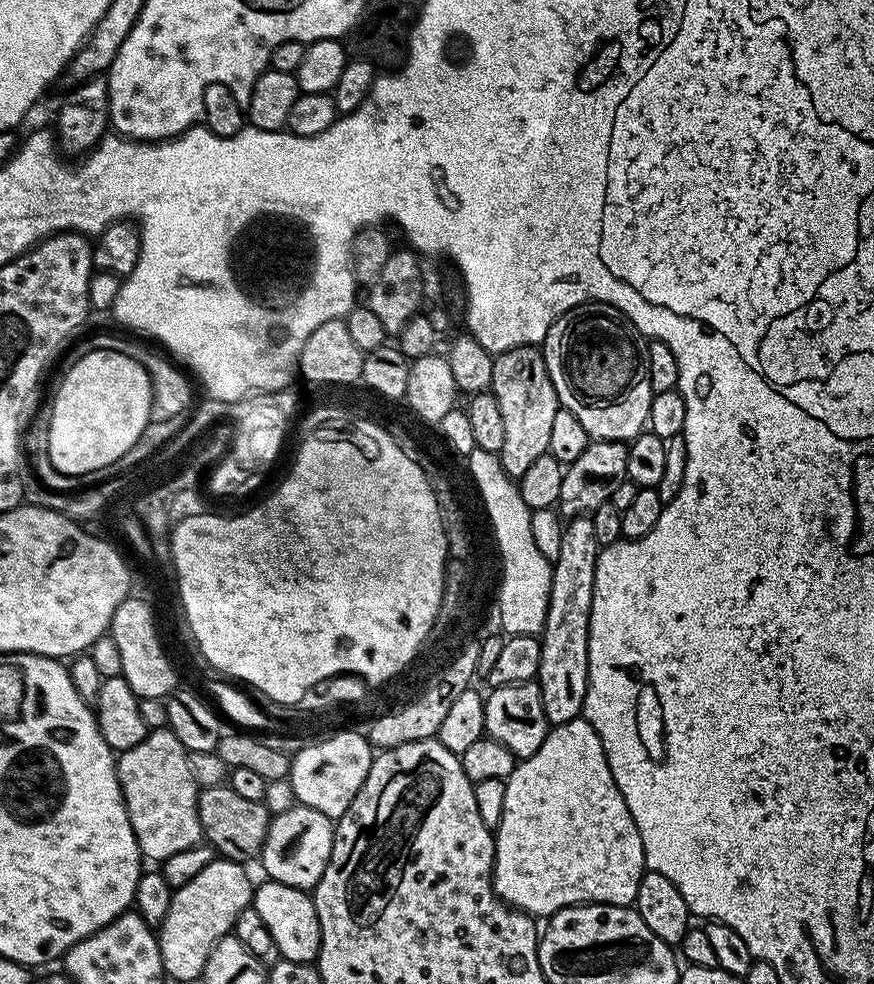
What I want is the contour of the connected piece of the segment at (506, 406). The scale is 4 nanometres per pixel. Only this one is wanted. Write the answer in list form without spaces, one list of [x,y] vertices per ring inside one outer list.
[[[535,345],[514,347],[494,357],[490,390],[501,407],[505,425],[505,445],[498,453],[508,476],[518,480],[535,458],[548,451],[551,424],[559,408],[557,391],[550,382],[543,351]]]

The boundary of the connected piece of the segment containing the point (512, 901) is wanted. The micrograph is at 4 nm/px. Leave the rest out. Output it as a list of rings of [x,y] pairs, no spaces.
[[[583,718],[571,720],[568,724],[557,724],[548,733],[548,737],[534,750],[532,756],[523,757],[516,768],[509,774],[506,781],[506,802],[502,806],[500,824],[494,830],[496,841],[496,860],[492,863],[492,887],[496,895],[505,904],[527,912],[533,918],[547,918],[558,910],[569,908],[575,904],[622,904],[631,905],[638,894],[640,879],[644,877],[646,865],[644,863],[644,847],[638,826],[614,782],[614,774],[610,774],[610,766],[606,762],[606,754],[594,726]]]

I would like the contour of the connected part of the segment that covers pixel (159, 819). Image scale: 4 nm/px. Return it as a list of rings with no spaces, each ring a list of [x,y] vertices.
[[[154,728],[149,731],[138,746],[119,753],[116,762],[116,777],[120,780],[120,792],[124,796],[124,805],[130,818],[130,826],[134,830],[134,838],[140,847],[141,857],[145,861],[163,862],[170,854],[178,854],[181,850],[190,850],[201,843],[202,833],[198,822],[198,806],[196,797],[198,789],[194,777],[190,774],[188,749],[178,742],[171,728]]]

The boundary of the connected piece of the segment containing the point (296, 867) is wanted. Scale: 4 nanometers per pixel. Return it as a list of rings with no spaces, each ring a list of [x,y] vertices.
[[[302,803],[286,810],[286,814],[271,817],[268,821],[264,849],[259,854],[259,859],[264,860],[263,875],[286,886],[305,890],[315,889],[316,883],[322,878],[330,862],[330,850],[334,846],[335,833],[334,822],[330,817],[313,808],[307,808]]]

